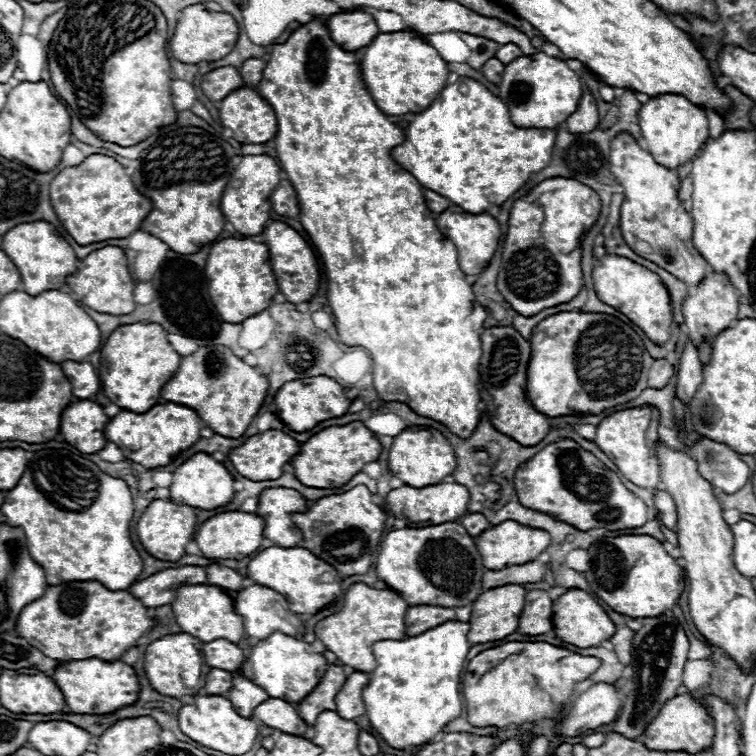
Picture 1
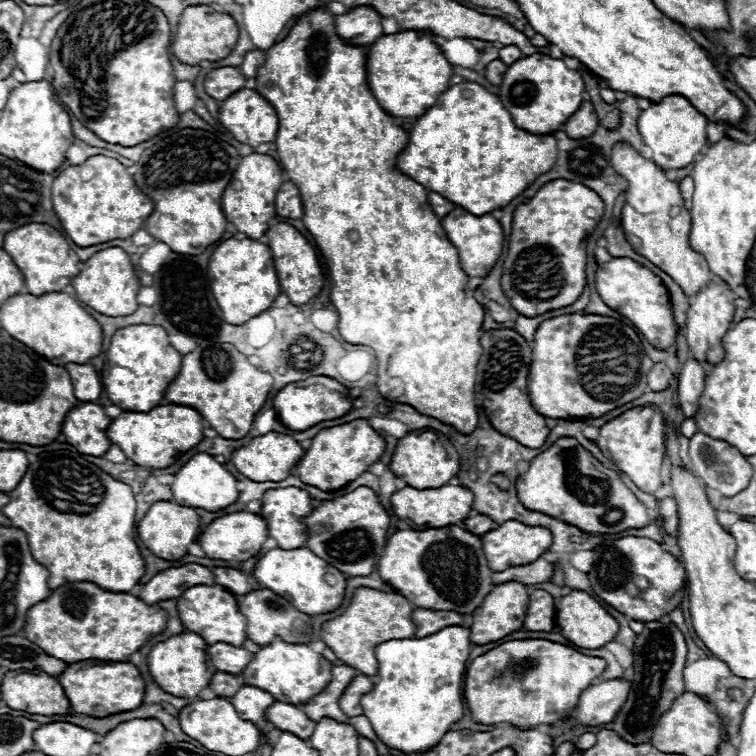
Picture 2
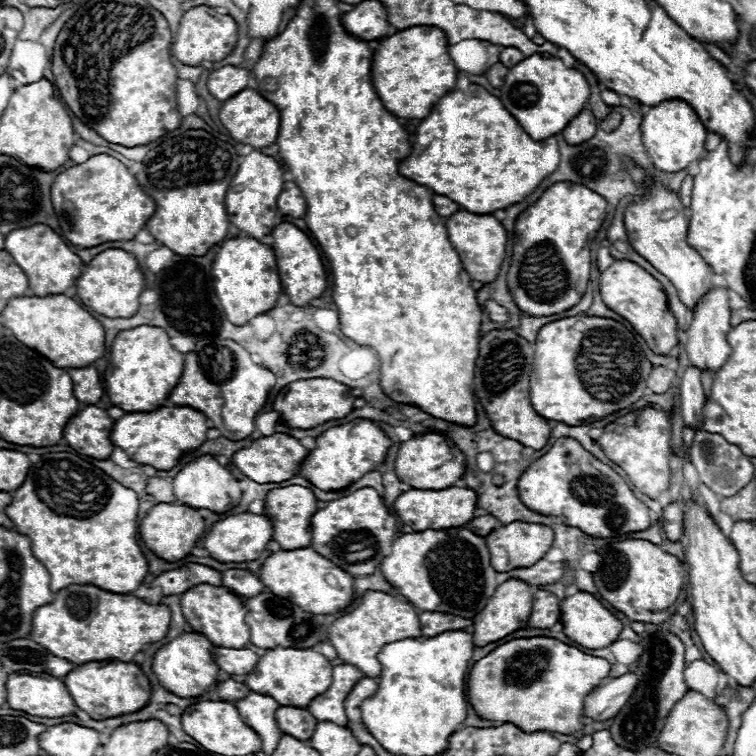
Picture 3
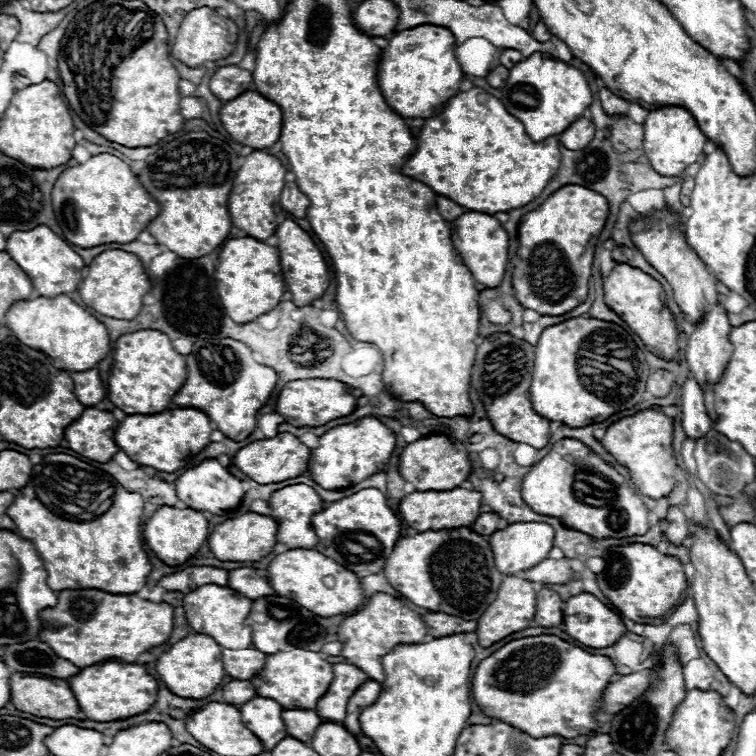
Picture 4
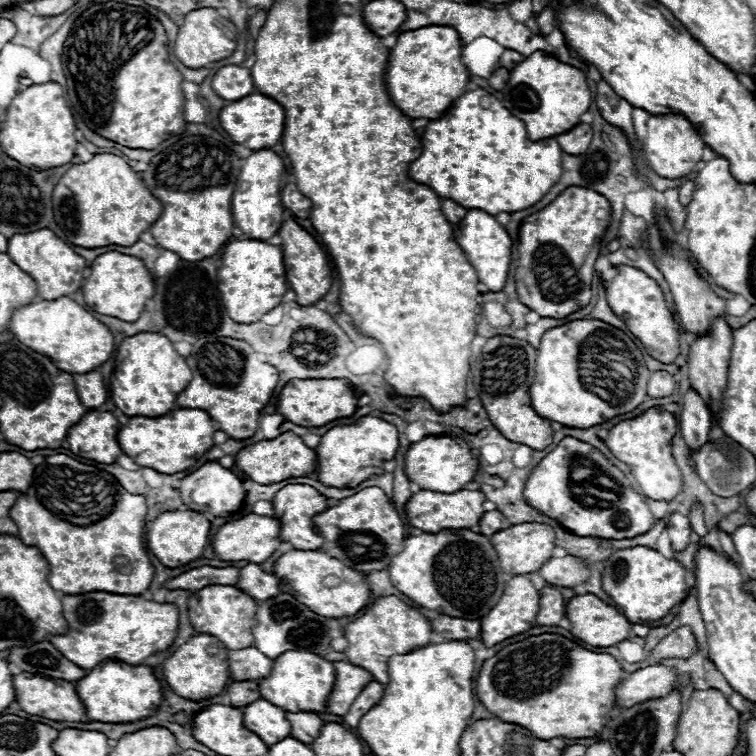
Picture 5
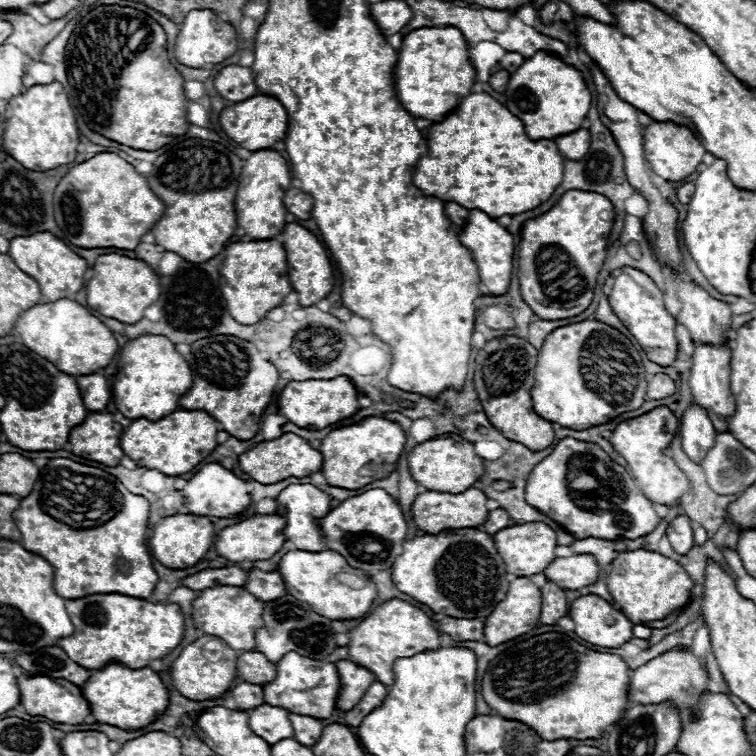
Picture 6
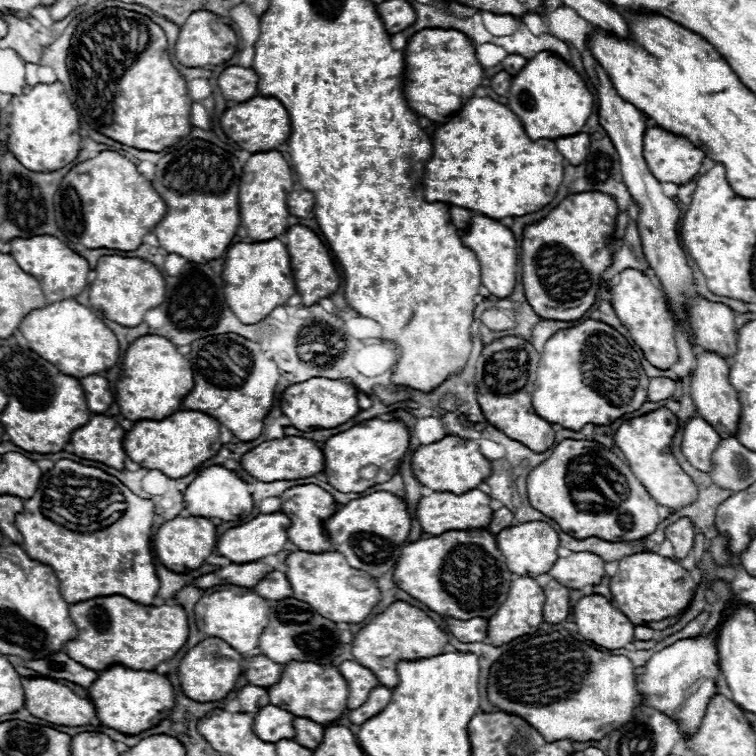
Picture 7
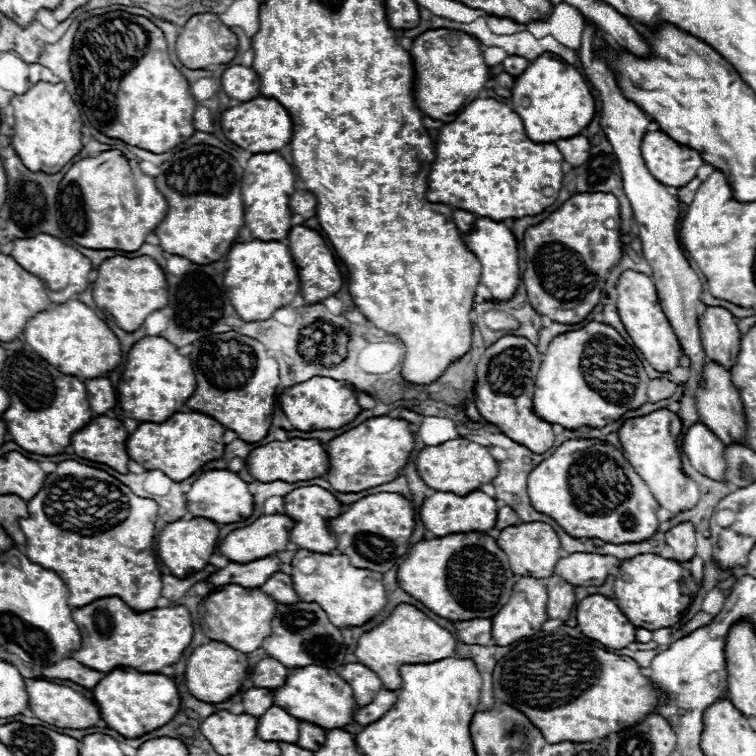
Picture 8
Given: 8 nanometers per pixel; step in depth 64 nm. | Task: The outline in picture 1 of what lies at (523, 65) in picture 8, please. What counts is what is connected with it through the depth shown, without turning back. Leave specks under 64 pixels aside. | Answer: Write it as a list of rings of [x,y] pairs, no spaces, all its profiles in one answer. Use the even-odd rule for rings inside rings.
[[[504,44],[504,46],[500,46],[498,52],[496,52],[496,58],[498,58],[498,60],[504,60],[504,64],[512,62],[512,60],[518,58],[518,56],[522,56],[522,52],[520,52],[520,48],[518,48],[516,44]]]

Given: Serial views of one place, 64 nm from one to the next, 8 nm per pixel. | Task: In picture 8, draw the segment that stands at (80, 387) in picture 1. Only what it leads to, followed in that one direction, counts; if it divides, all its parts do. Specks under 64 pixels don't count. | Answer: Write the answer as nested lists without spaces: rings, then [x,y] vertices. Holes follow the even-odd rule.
[[[88,378],[88,380],[84,380],[84,386],[86,386],[88,402],[90,402],[90,408],[94,414],[102,416],[106,410],[116,406],[116,402],[118,402],[116,390],[108,378]]]

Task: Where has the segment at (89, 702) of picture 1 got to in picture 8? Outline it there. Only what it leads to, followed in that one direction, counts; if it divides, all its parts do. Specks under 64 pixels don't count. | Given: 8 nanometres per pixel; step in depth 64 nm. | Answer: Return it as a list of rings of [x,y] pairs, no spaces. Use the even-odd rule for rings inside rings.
[[[128,666],[106,672],[104,678],[92,688],[92,694],[100,708],[100,716],[108,724],[108,728],[120,732],[126,738],[138,738],[164,726],[174,718],[180,708],[180,694],[172,678],[164,674],[138,672]]]

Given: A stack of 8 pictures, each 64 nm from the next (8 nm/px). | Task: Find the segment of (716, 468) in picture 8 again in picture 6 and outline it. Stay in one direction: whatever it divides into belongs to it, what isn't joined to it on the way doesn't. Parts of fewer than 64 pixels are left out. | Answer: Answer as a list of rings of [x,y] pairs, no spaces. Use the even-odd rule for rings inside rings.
[[[694,400],[686,408],[684,416],[680,418],[680,438],[682,438],[682,448],[684,452],[694,460],[700,462],[708,448],[714,444],[714,426],[704,408],[700,408]]]

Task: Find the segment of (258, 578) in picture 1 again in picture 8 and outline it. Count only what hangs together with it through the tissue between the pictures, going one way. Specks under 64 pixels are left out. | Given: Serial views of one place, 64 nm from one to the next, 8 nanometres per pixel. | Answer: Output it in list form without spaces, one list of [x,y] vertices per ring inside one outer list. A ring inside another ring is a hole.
[[[298,550],[296,556],[292,558],[290,566],[292,566],[290,578],[292,578],[292,584],[294,584],[300,600],[320,604],[320,608],[324,608],[328,620],[332,620],[332,624],[336,624],[336,626],[362,626],[386,606],[386,590],[384,590],[382,582],[376,578],[370,578],[368,570],[354,568],[348,560],[348,556],[344,556],[344,554],[318,554],[318,552],[308,552],[308,550]]]

